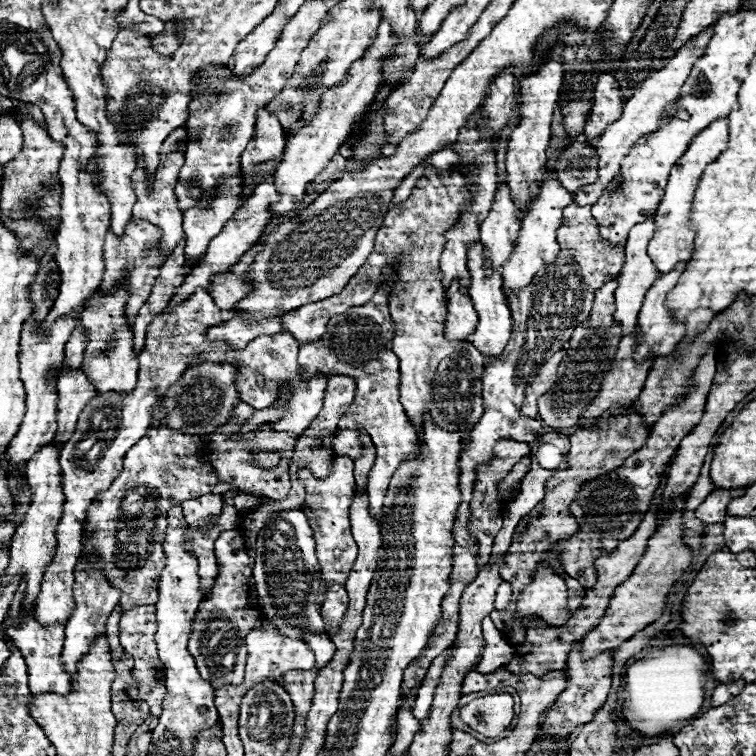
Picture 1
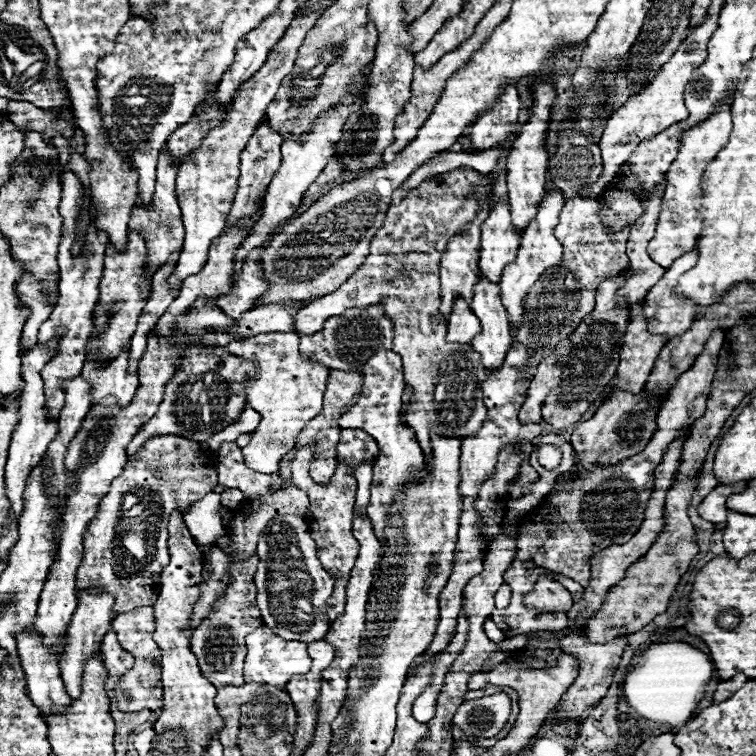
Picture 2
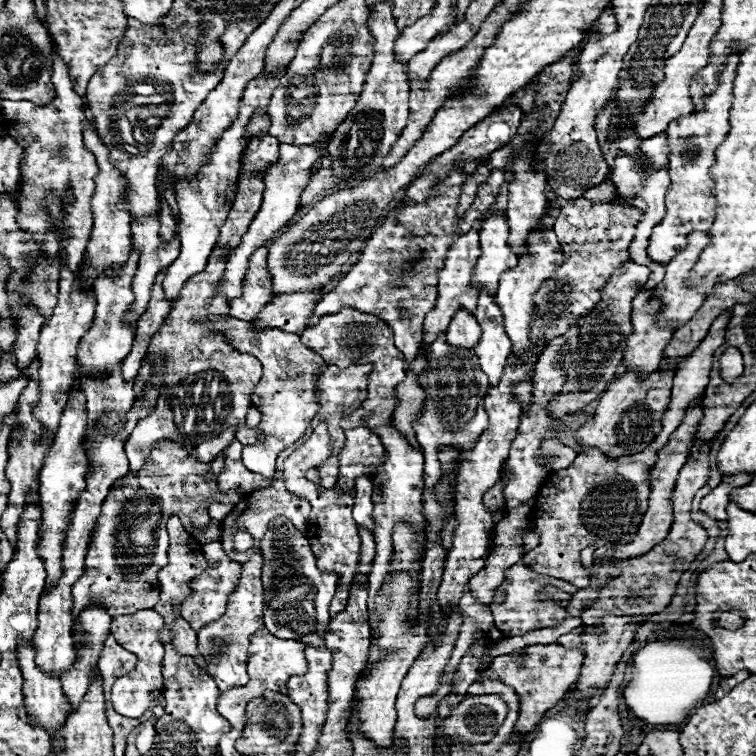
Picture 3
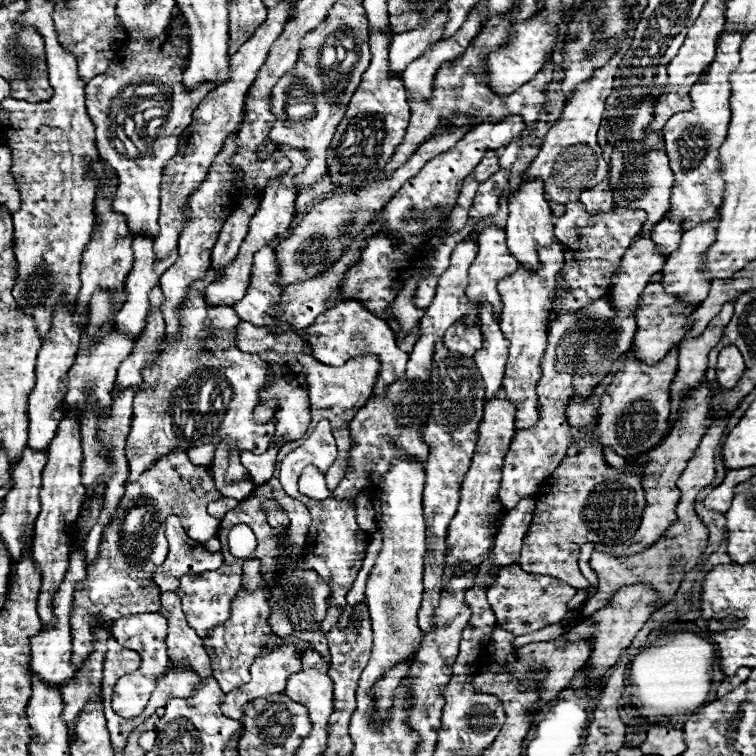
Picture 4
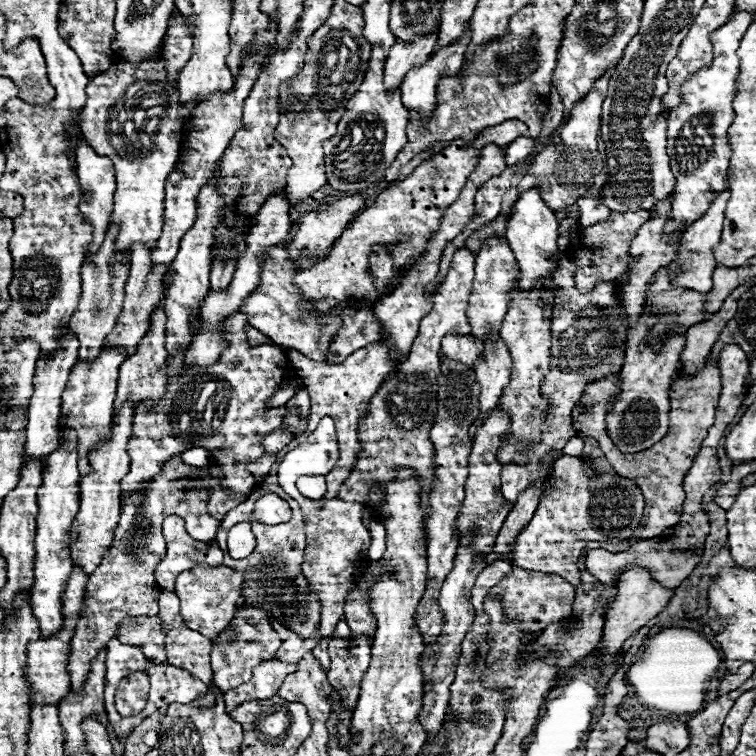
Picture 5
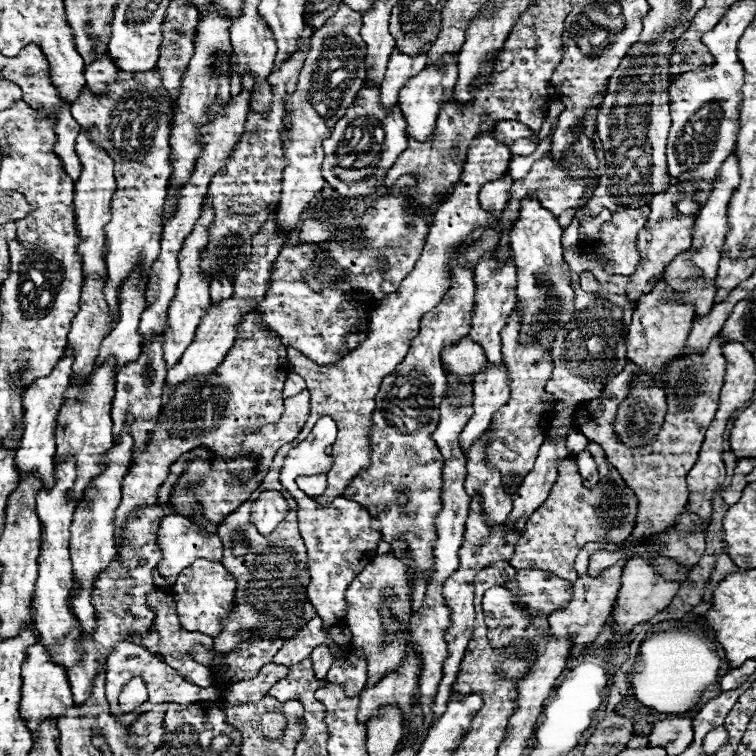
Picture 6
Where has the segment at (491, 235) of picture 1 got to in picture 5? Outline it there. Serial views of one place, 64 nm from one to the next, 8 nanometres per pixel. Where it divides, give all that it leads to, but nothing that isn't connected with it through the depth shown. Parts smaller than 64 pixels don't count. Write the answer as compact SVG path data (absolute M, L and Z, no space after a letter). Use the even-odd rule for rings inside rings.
M488 236L476 256L474 262L474 284L470 290L470 298L468 298L468 320L472 324L472 334L478 340L486 340L488 336L488 328L492 328L490 338L498 336L498 330L502 328L502 318L508 310L510 304L510 296L508 292L512 290L514 280L520 274L520 268L510 252L510 246L504 242L502 236Z

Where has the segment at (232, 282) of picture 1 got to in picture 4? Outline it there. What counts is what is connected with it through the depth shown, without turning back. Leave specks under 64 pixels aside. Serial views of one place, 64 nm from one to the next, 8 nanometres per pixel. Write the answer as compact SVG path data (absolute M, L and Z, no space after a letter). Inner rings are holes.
M270 246L260 248L252 264L252 288L248 288L248 292L244 294L244 300L238 300L232 306L240 316L240 320L252 322L256 326L268 326L274 330L290 332L288 324L278 324L266 314L268 308L276 306L278 298L284 292L284 288L280 288L276 282L278 282L276 256Z

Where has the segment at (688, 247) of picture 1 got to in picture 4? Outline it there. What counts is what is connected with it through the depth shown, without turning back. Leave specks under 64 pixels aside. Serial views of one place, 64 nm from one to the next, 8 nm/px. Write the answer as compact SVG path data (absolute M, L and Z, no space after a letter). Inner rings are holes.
M724 32L718 40L716 60L708 66L706 82L694 84L690 90L692 110L678 112L664 126L664 146L670 158L670 168L674 172L674 188L670 196L670 210L664 220L658 222L652 230L652 240L660 244L660 252L670 256L682 240L682 234L694 226L700 226L716 216L716 210L722 202L722 178L720 178L720 162L718 148L726 140L728 122L730 122L730 74L736 70L740 62L740 44L742 34Z

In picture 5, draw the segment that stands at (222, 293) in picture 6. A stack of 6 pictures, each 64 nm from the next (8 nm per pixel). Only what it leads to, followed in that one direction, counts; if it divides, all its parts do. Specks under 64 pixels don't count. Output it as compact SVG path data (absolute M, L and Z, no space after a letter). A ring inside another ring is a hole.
M214 260L212 270L210 270L210 284L212 288L226 288L232 278L232 268L228 268L226 260Z

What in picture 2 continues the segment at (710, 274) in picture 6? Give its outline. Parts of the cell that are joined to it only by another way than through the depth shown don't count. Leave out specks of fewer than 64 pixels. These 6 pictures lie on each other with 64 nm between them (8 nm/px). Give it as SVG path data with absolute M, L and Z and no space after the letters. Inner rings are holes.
M696 250L680 256L662 276L662 280L658 284L654 284L654 288L646 294L644 298L644 318L648 320L648 332L656 334L656 336L664 336L666 342L680 336L680 332L686 332L692 326L692 314L696 310L696 304L692 304L692 300L684 300L680 296L674 294L674 286L678 284L678 276L682 276L684 272L688 272L692 266L696 264Z

